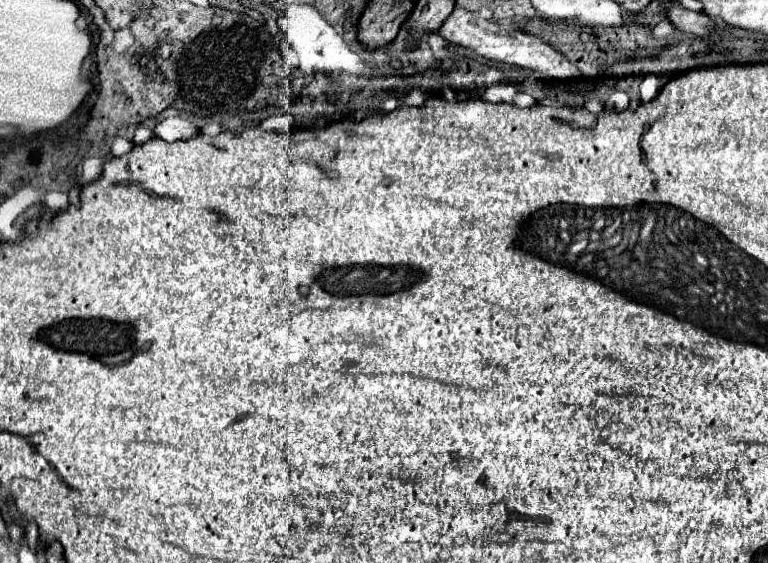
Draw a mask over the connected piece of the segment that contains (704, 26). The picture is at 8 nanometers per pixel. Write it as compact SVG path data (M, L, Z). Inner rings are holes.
M672 3L672 7L668 9L668 15L670 23L684 31L684 33L692 33L696 37L702 37L702 35L708 35L716 29L714 21L710 17L706 17L704 13L696 13L696 11L690 11L690 9L684 9L682 5L678 3Z

